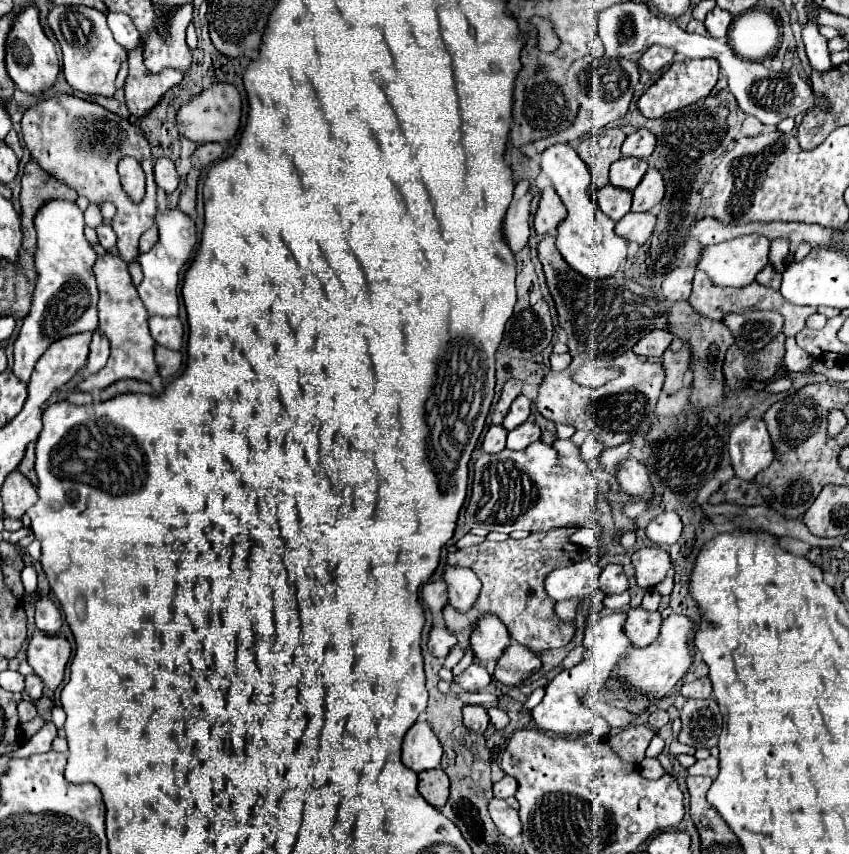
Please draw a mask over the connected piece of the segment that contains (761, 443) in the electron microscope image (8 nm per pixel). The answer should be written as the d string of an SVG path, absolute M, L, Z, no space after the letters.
M745 417L737 423L729 437L729 455L739 479L753 481L761 469L767 469L773 459L773 447L765 421Z

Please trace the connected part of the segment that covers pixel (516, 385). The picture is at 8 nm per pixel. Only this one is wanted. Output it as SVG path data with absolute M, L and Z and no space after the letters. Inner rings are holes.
M509 379L509 381L505 383L503 393L501 393L501 399L499 399L499 403L497 403L497 407L495 407L495 413L493 413L493 423L495 423L495 425L501 425L501 423L503 423L505 415L507 415L507 411L509 411L509 407L511 407L511 403L513 403L513 399L521 393L521 387L523 387L523 383L517 381L517 379Z

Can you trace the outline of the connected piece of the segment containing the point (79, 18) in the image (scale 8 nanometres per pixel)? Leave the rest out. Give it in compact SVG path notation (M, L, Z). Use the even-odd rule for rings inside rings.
M59 5L49 13L49 25L63 51L63 73L73 89L87 91L91 95L113 97L115 77L123 61L127 61L127 49L113 39L107 25L105 13L85 7L85 5ZM85 27L91 27L85 39Z

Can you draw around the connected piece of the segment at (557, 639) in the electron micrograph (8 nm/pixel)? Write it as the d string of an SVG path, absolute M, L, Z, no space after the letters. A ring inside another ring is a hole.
M567 527L567 529L553 529L547 533L531 533L527 539L519 539L519 541L515 539L507 539L501 543L483 541L477 547L465 547L465 549L459 549L457 553L449 553L447 563L468 567L471 571L475 571L477 577L481 579L482 588L475 607L467 611L467 615L455 611L451 605L445 607L443 611L445 627L451 633L459 633L475 625L483 615L491 613L505 623L505 627L509 629L511 637L517 643L525 645L533 653L559 649L567 645L573 639L575 625L565 623L555 615L553 611L555 601L545 593L543 581L553 569L587 559L583 555L585 549L569 541L569 535L573 535L573 531L575 529Z

